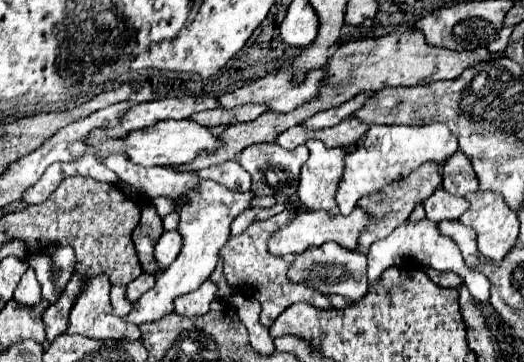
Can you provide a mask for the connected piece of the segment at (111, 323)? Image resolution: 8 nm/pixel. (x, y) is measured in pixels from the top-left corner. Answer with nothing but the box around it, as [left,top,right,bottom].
[66,275,140,339]

